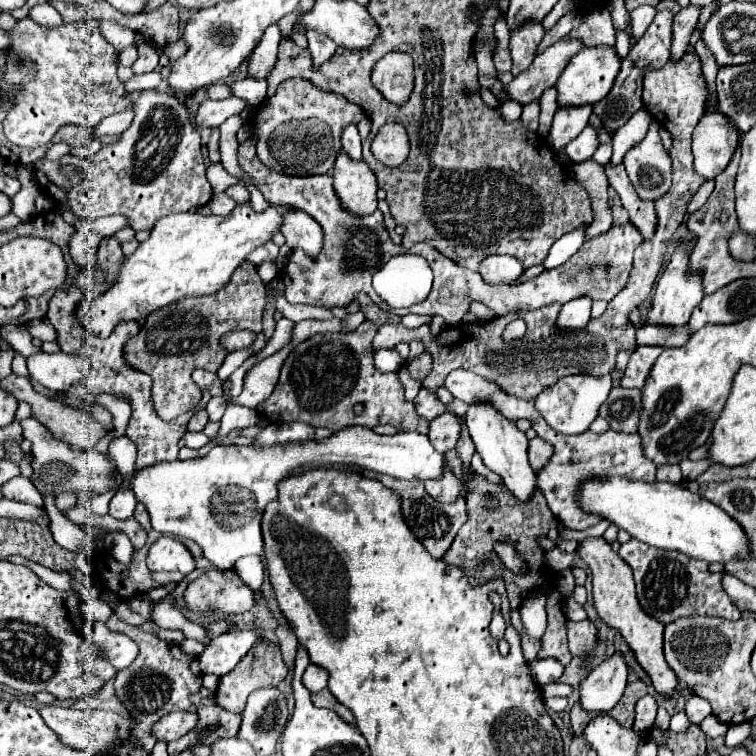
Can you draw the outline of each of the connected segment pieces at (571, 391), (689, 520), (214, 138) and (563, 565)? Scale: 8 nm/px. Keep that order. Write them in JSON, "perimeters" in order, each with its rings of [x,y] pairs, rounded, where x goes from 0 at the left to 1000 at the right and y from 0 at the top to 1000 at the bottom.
{"perimeters":[[[[807,495],[802,497],[749,497],[749,500],[741,500],[735,508],[730,508],[728,513],[722,513],[717,521],[712,521],[706,529],[706,537],[735,571],[770,574],[791,553],[791,542],[802,532],[807,513],[810,513]]],[[[825,632],[778,635],[767,648],[767,667],[775,677],[794,680],[796,685],[825,698],[841,714],[854,717],[865,725],[897,728],[918,741],[929,741],[937,746],[950,743],[955,749],[960,749],[966,741],[992,741],[992,717],[987,714],[987,704],[981,704],[981,696],[971,690],[968,683],[955,677],[955,672],[929,659],[926,653],[918,653],[910,646],[892,643],[886,638],[833,638]]],[[[288,168],[279,169],[278,187],[274,192],[276,209],[280,214],[291,214],[290,200],[291,173]]],[[[738,725],[722,730],[722,746],[725,746],[725,751],[733,754],[733,757],[743,757],[743,754],[754,751],[757,743],[759,743],[759,733],[746,733],[746,730],[741,730]]]]}

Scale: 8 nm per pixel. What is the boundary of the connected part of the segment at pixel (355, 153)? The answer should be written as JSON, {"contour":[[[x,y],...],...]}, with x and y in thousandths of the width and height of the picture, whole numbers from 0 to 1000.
{"contour":[[[458,167],[452,175],[452,198],[468,212],[479,214],[479,185],[471,167]]]}

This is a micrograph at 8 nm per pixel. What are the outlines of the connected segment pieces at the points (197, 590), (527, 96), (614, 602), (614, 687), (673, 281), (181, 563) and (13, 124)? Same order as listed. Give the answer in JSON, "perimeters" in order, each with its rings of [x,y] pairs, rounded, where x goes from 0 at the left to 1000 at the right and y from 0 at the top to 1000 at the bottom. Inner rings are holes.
{"perimeters":[[[[275,754],[265,765],[249,770],[243,802],[259,812],[294,810],[312,815],[336,802],[336,783],[320,770],[312,754]]],[[[749,48],[749,50],[738,53],[738,58],[730,58],[728,63],[722,63],[717,71],[712,71],[706,77],[706,82],[701,85],[701,90],[696,95],[690,95],[685,103],[680,103],[669,114],[672,130],[683,132],[688,138],[712,132],[722,116],[735,111],[735,106],[746,95],[749,85],[770,63],[772,63],[770,53],[754,50],[754,48]]],[[[775,712],[775,714],[765,717],[762,730],[767,733],[767,738],[778,746],[778,751],[783,757],[786,802],[788,802],[791,815],[804,828],[815,831],[825,841],[825,847],[831,849],[831,854],[841,865],[841,873],[847,876],[847,881],[862,897],[865,910],[873,918],[886,921],[892,915],[892,910],[897,907],[897,899],[894,899],[894,892],[889,889],[889,884],[878,873],[878,860],[876,860],[876,854],[878,854],[878,828],[870,820],[862,820],[860,815],[854,815],[854,810],[849,810],[849,804],[841,794],[841,780],[839,780],[839,767],[836,767],[833,749],[807,725],[807,720],[799,712]]],[[[820,862],[794,876],[767,905],[767,931],[778,942],[802,942],[817,931],[828,910],[831,881]]],[[[921,315],[902,323],[886,341],[881,357],[876,360],[870,378],[868,378],[868,392],[862,397],[862,407],[857,413],[860,429],[907,429],[913,423],[915,410],[926,402],[931,394],[931,381],[929,381],[929,357],[915,357],[913,354],[913,333],[921,325]]],[[[212,709],[201,720],[193,743],[196,743],[196,751],[201,757],[235,754],[241,759],[251,759],[259,754],[259,746],[257,746],[251,728],[238,714],[225,712],[225,709]]],[[[40,24],[24,26],[21,34],[16,40],[8,40],[13,58],[11,63],[5,63],[3,69],[8,74],[21,71],[24,77],[40,79],[45,85],[45,103],[32,111],[16,130],[11,130],[8,143],[8,159],[5,159],[5,177],[8,183],[21,190],[21,193],[32,193],[32,196],[50,196],[58,193],[69,185],[69,180],[74,177],[74,172],[85,164],[99,164],[119,169],[130,164],[134,159],[153,148],[164,148],[172,140],[172,122],[164,116],[164,111],[156,106],[153,101],[153,77],[156,77],[156,66],[135,48],[130,29],[101,29],[101,32],[82,32],[79,37],[56,37],[50,32],[45,32]],[[124,122],[124,138],[135,143],[135,148],[140,146],[140,151],[132,153],[132,146],[126,140],[119,146],[119,127]]]]}

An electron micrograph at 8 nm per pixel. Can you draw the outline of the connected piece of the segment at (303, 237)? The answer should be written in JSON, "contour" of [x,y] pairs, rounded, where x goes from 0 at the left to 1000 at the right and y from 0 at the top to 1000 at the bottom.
{"contour":[[[386,278],[376,294],[373,294],[373,302],[370,307],[376,310],[378,315],[378,323],[392,331],[402,331],[407,339],[421,339],[426,333],[426,323],[429,323],[429,307],[426,302],[418,296],[418,291],[405,283],[405,280],[392,280]]]}

